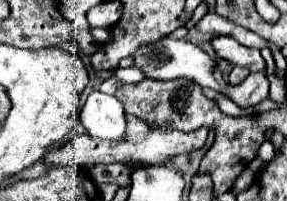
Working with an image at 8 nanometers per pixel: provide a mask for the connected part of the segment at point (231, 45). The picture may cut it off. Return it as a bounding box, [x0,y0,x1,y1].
[210,36,266,72]

